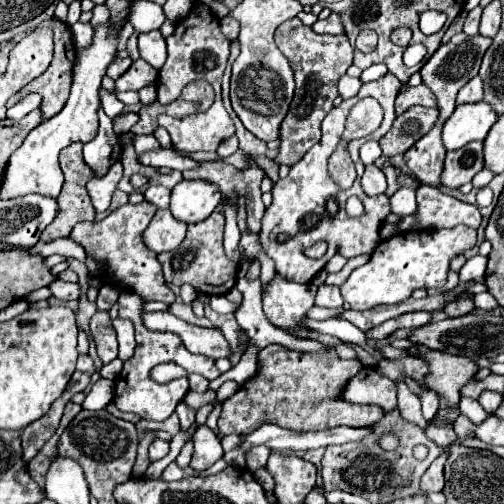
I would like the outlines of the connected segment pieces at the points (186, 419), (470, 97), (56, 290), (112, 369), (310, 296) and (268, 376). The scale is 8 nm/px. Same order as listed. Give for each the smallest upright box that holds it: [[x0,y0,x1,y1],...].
[[175,400,197,430],[457,76,483,104],[49,280,79,300],[99,358,123,380],[263,274,315,330],[219,344,383,434]]

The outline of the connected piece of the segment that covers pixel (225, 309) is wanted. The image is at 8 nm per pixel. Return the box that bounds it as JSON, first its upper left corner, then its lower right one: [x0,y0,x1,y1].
[209,295,240,314]

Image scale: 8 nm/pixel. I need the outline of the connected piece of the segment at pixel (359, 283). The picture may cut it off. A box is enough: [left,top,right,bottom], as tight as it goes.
[341,226,477,310]

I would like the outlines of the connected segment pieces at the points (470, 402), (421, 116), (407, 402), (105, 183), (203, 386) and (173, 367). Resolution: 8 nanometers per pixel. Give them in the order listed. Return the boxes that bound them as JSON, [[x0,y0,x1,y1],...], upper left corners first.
[[459,398,489,424],[379,106,437,158],[397,382,429,430],[87,162,123,212],[187,374,209,392],[151,362,183,384]]

